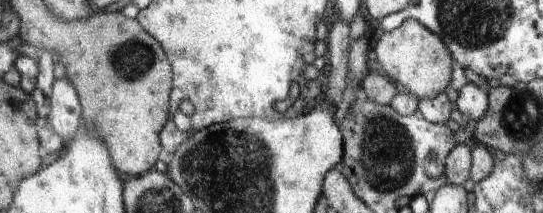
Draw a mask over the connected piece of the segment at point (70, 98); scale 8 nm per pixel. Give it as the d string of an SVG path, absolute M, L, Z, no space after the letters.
M64 76L55 81L48 123L62 135L66 143L80 127L80 102L77 89L68 81L68 77Z

